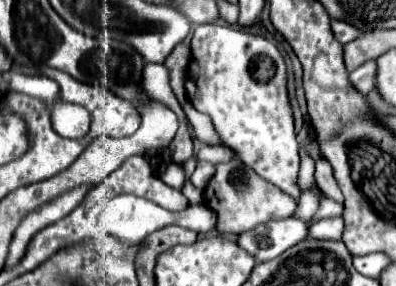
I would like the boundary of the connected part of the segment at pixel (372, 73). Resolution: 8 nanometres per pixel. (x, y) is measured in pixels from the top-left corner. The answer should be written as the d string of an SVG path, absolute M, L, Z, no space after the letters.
M367 61L365 65L361 65L359 69L355 69L351 73L351 81L361 93L369 93L371 89L375 89L375 83L377 83L375 77L377 77L377 63L375 61Z

